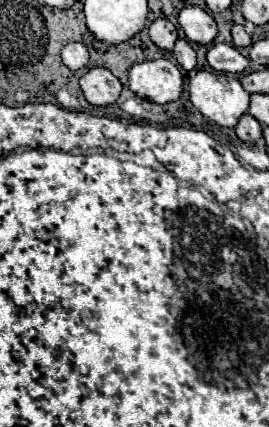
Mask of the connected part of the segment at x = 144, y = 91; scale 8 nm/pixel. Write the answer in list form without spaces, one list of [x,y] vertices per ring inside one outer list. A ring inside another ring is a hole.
[[[166,58],[138,62],[130,68],[130,90],[156,104],[168,104],[180,98],[182,94],[182,74]]]

